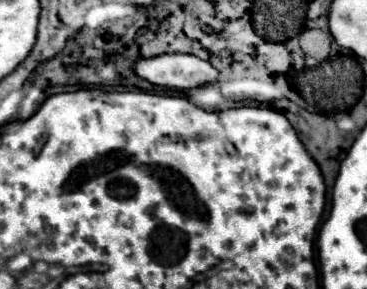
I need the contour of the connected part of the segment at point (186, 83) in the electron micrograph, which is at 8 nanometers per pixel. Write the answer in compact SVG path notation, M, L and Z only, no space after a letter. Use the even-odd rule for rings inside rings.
M159 55L153 59L139 59L135 73L153 85L165 85L173 89L193 89L213 83L219 71L195 55Z

